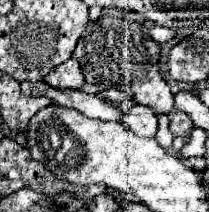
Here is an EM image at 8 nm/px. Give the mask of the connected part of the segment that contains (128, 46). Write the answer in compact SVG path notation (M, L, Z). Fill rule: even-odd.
M100 17L98 21L90 21L72 57L80 63L86 83L94 83L104 89L126 85L134 93L134 103L150 107L156 115L166 115L172 111L174 97L170 93L170 85L166 85L158 69L160 45L150 39L142 21L128 21L118 17Z

